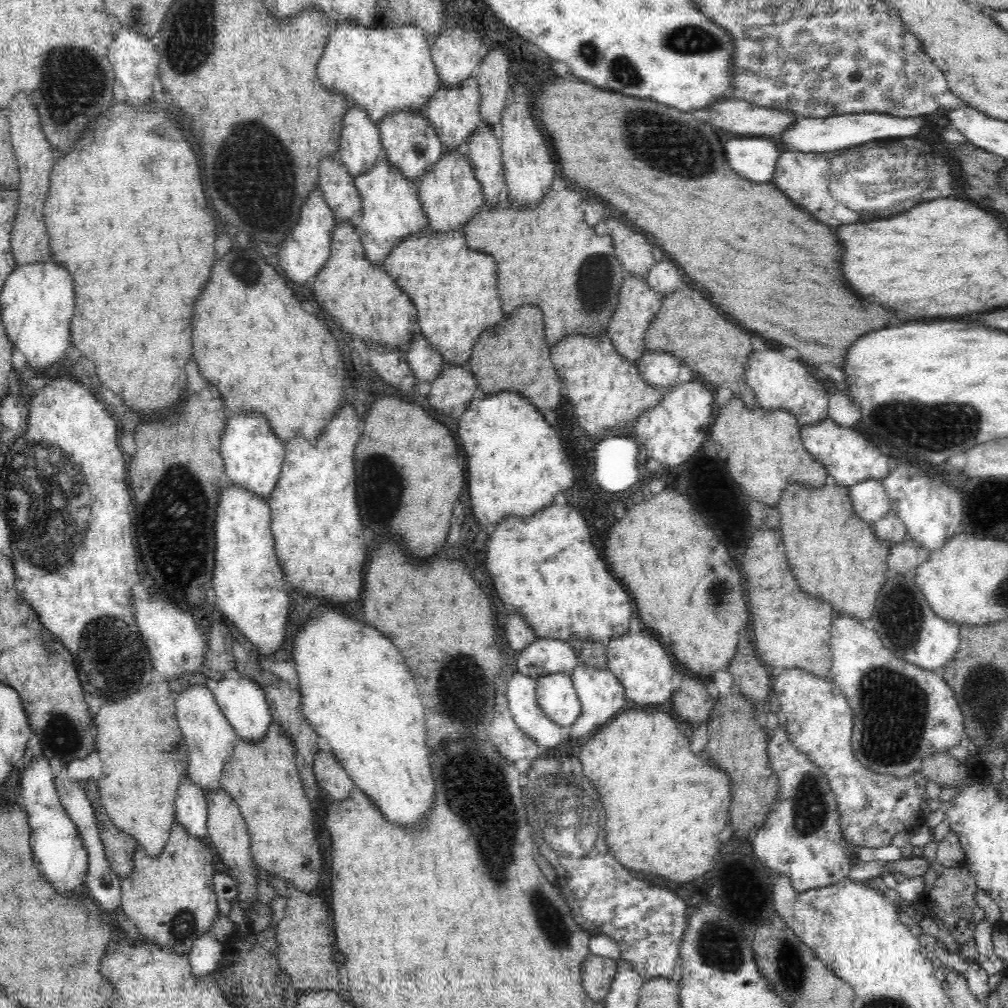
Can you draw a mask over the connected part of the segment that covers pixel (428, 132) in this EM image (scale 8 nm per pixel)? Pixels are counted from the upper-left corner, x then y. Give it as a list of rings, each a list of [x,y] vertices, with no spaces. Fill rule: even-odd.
[[[402,111],[394,112],[384,117],[380,122],[379,137],[386,159],[412,181],[416,188],[424,173],[436,164],[443,155],[441,140],[438,139],[434,129],[429,125],[424,113]]]

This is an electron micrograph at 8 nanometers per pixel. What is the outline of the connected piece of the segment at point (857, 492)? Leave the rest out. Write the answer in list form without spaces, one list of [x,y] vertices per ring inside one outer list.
[[[865,480],[848,489],[854,512],[860,517],[860,520],[868,523],[870,528],[874,529],[874,524],[890,512],[890,501],[882,481]]]

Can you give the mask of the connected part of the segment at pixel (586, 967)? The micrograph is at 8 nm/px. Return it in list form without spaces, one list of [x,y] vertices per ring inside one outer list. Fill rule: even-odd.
[[[590,954],[584,960],[581,972],[581,983],[587,996],[595,1002],[602,1002],[617,972],[616,960]]]

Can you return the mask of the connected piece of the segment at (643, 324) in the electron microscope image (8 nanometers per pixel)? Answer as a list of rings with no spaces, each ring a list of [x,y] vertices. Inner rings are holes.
[[[624,275],[621,289],[619,290],[619,299],[617,300],[617,307],[610,317],[610,326],[608,326],[608,338],[611,344],[615,346],[619,356],[630,361],[631,364],[637,366],[640,358],[643,358],[646,349],[644,338],[646,332],[650,330],[655,314],[661,307],[661,299],[650,288],[647,279],[638,279],[638,276]]]

